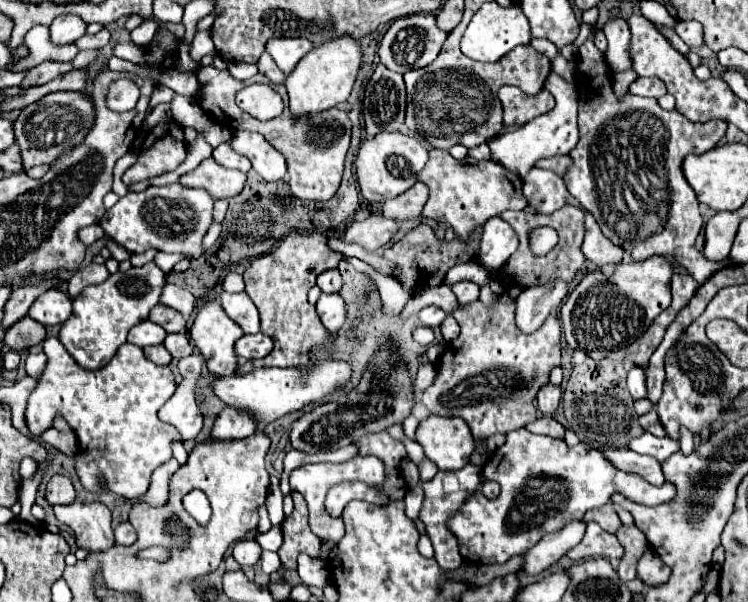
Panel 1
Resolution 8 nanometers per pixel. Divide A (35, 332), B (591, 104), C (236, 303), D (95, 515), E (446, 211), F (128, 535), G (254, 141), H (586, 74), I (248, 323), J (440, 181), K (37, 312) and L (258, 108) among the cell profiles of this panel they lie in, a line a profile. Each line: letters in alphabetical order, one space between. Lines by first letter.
A
B H
C I
D
E J
F
G
K
L

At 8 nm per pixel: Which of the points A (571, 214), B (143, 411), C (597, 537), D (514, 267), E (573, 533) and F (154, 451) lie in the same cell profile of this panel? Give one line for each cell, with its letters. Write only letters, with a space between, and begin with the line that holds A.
A D
B F
C
E

